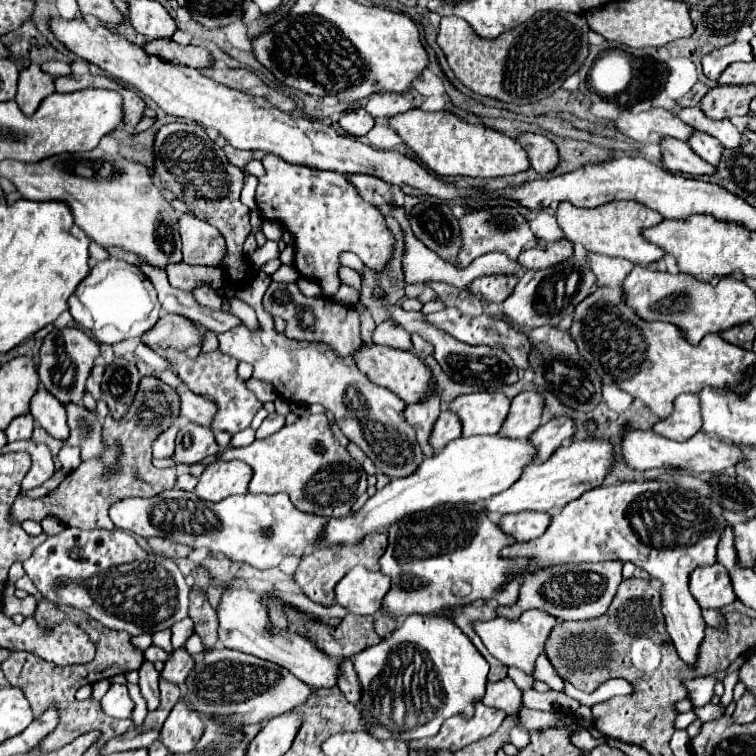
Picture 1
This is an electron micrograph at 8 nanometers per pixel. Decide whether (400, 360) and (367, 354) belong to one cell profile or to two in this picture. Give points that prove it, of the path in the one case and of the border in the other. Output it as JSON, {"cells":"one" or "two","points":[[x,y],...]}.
{"cells":"one","points":[[382,359]]}

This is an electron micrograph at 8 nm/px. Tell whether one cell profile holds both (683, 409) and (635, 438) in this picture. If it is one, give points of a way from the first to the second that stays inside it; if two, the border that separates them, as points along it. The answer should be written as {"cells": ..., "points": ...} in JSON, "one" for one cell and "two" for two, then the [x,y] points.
{"cells":"two","points":[[652,430],[656,435],[679,442],[690,439],[690,437],[693,437],[701,430]]}

